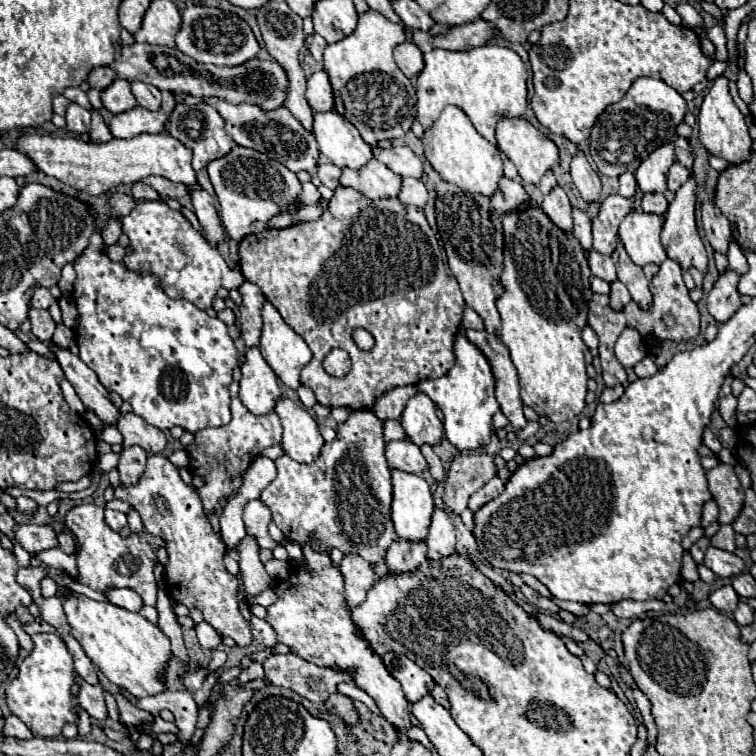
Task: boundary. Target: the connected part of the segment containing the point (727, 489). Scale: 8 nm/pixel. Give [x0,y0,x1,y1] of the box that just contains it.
[707,463,743,523]

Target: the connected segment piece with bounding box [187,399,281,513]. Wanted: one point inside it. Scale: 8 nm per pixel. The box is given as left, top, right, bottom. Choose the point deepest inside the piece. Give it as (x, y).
(227, 451)

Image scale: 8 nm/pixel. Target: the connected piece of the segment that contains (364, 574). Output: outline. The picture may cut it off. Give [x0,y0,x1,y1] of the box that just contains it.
[339,555,375,609]

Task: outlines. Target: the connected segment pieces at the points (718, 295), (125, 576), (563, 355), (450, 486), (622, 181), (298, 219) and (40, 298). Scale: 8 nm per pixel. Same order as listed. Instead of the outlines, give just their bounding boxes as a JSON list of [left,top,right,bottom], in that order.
[[707,269,741,323],[65,503,161,605],[497,205,591,423],[443,451,497,515],[619,173,637,199],[293,201,327,223],[31,287,55,309]]

